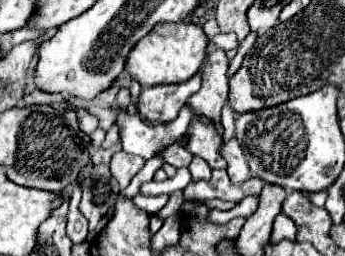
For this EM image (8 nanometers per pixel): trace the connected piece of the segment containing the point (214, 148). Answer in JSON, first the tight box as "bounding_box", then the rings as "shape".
{"bounding_box":[182,119,226,169],"shape":[[[192,119],[188,131],[182,139],[182,147],[188,149],[192,155],[202,157],[212,169],[226,169],[226,163],[218,159],[218,143],[222,143],[220,135],[214,127],[204,125],[200,119]]]}

